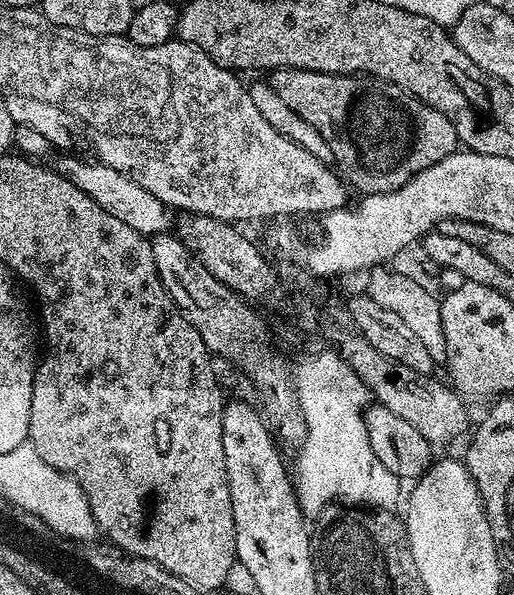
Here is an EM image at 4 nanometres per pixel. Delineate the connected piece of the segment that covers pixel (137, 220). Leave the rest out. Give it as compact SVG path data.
M59 158L53 162L53 166L59 171L60 176L70 180L77 188L81 188L85 196L101 204L101 208L105 208L109 216L117 216L117 220L129 224L129 228L148 236L162 234L172 229L172 211L164 206L161 200L157 200L157 196L153 196L149 188L141 188L141 184L117 172L117 168L107 167L95 160L82 162L79 158Z

